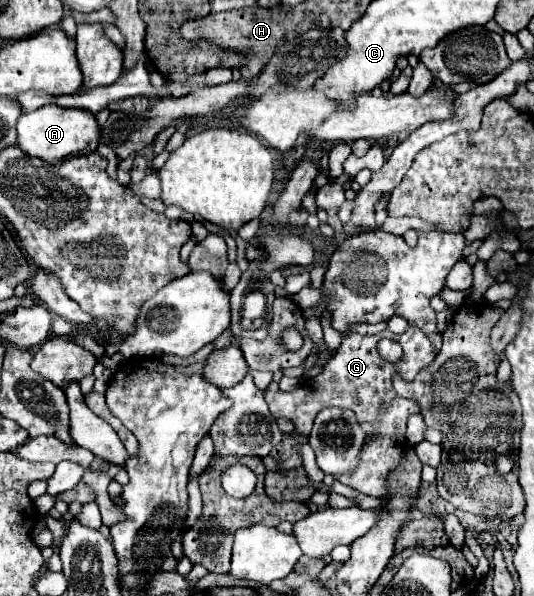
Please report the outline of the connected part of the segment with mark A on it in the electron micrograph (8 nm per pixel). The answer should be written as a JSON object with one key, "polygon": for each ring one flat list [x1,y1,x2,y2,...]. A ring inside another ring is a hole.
{"polygon":[[44,105,36,111,22,113,18,119,18,147,50,165,66,161,70,157,90,155,100,143,100,127,96,117,86,109,64,109,58,105]]}

